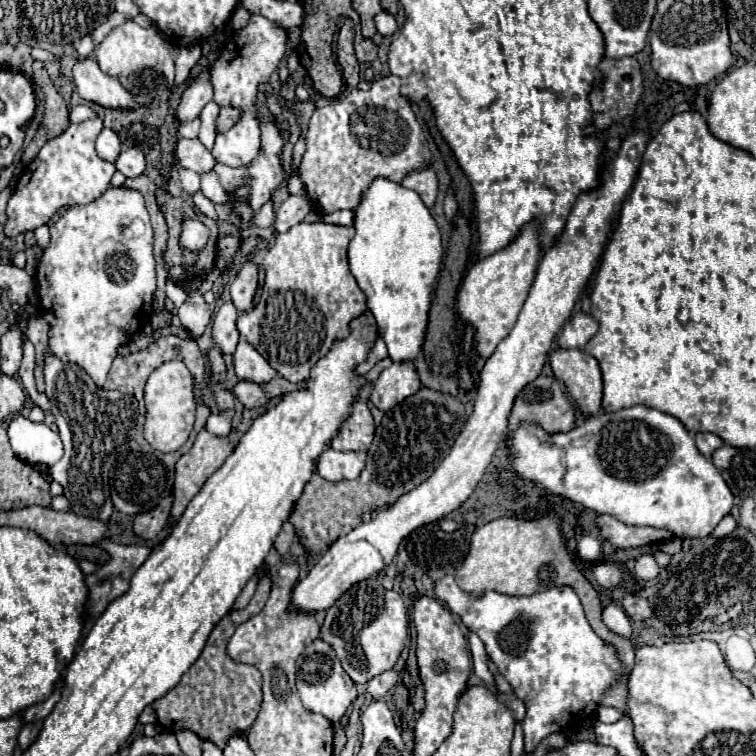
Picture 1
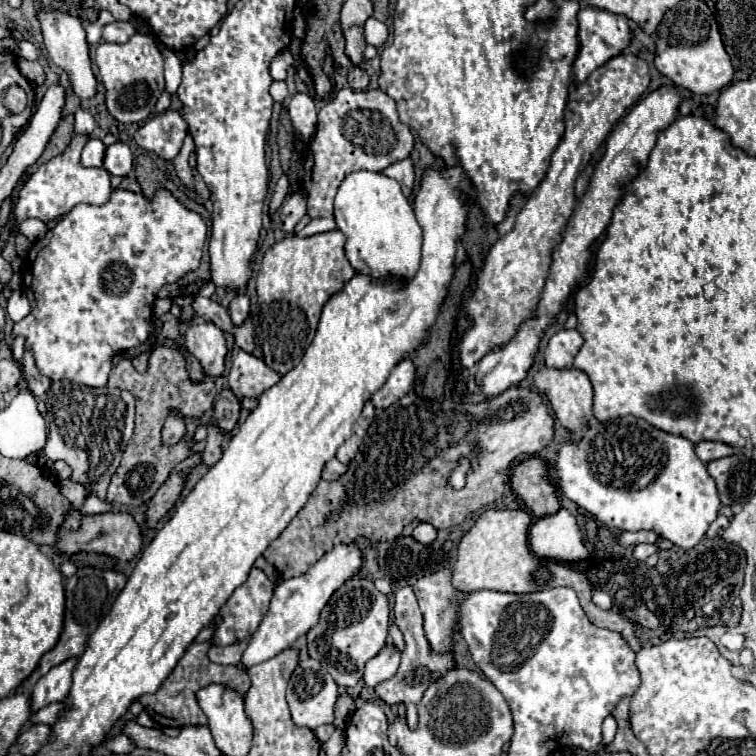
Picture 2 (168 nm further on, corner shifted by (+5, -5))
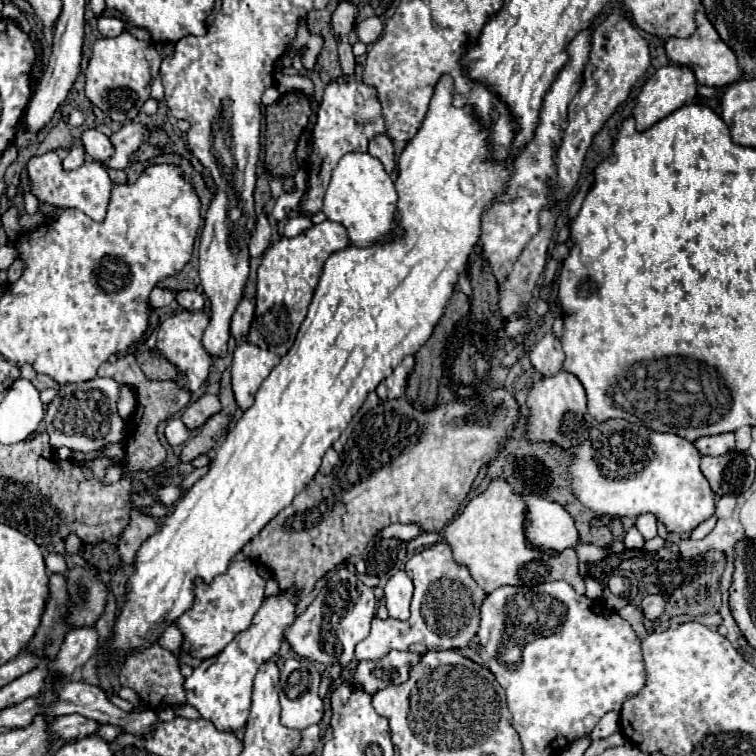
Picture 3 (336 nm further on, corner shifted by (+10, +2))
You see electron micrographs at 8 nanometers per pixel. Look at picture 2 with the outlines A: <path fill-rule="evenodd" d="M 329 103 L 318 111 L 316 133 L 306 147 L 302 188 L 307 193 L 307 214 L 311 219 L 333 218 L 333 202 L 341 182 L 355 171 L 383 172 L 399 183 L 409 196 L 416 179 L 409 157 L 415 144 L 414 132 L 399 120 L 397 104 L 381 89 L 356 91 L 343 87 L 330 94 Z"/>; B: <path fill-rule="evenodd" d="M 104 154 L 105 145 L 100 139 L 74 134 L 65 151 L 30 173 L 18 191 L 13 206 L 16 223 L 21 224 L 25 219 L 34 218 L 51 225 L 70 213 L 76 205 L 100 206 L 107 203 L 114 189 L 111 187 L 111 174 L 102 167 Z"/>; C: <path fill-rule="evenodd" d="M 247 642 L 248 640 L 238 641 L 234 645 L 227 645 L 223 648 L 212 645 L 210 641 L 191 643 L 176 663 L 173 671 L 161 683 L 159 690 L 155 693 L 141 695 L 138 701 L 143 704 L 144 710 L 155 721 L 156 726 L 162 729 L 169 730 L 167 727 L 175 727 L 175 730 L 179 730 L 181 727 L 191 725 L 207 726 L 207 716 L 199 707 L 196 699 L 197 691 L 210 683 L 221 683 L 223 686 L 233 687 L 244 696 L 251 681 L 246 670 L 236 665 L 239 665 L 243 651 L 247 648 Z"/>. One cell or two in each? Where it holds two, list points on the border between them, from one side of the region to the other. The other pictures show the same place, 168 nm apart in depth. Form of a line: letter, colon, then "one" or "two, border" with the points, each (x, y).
A: two, border (409, 158), (401, 158), (391, 162), (381, 171)
B: two, border (88, 138), (80, 150), (79, 161), (83, 166), (101, 166)
C: two, border (212, 645), (207, 652), (207, 656), (211, 661), (235, 666)

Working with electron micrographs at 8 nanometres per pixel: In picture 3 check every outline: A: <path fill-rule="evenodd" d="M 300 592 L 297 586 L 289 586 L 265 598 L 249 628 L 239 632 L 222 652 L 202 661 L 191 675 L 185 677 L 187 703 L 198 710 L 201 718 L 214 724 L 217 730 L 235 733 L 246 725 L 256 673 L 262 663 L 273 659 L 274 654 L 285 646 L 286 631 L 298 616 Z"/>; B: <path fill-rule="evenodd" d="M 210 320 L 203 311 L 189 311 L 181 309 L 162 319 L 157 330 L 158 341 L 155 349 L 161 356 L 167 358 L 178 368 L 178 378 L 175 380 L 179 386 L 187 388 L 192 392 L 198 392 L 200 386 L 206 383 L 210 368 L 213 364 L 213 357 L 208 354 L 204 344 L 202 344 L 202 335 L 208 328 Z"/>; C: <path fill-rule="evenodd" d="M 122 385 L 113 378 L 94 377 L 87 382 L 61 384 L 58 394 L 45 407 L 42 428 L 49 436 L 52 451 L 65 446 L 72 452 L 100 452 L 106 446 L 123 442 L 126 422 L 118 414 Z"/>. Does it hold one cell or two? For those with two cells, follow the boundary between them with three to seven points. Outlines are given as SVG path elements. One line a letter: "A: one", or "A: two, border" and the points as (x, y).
A: one
B: one
C: one

